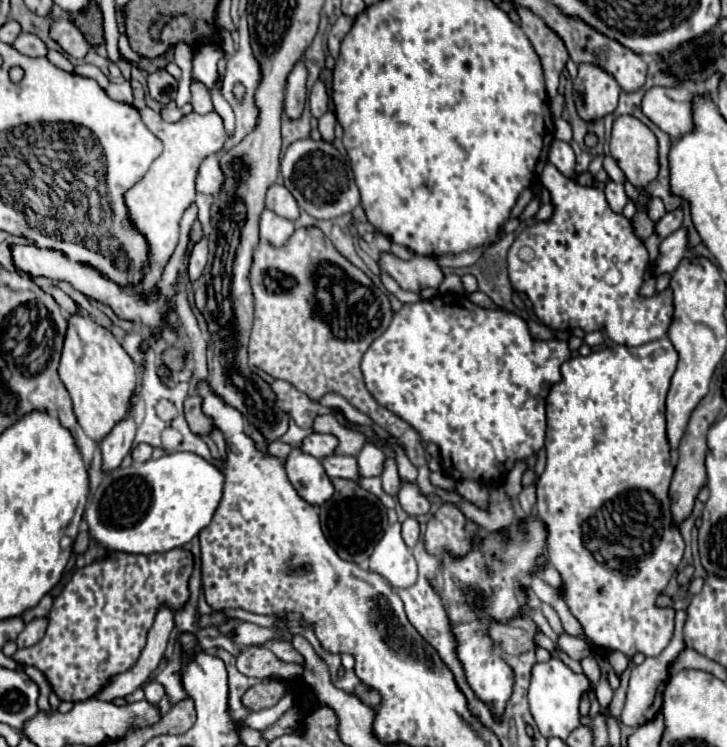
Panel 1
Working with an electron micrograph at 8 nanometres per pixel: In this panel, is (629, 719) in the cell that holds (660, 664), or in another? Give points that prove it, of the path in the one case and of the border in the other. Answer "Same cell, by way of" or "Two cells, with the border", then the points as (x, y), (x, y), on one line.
Same cell, by way of (640, 690)

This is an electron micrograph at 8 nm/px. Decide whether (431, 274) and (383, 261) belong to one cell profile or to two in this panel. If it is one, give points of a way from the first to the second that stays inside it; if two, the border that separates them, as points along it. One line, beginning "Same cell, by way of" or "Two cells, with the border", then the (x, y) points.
Same cell, by way of (412, 265)

